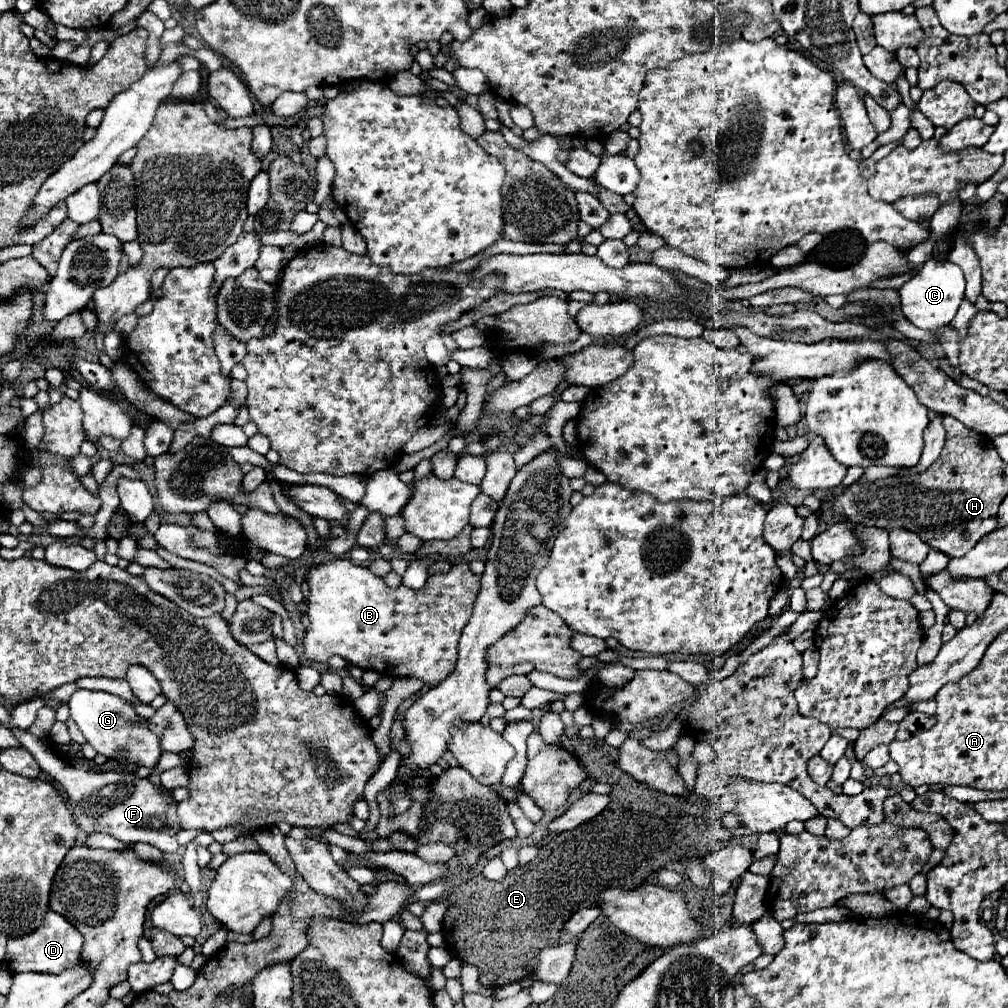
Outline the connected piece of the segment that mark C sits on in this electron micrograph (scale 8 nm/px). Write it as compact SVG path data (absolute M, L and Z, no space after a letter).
M930 259L898 290L902 314L922 330L937 330L949 324L964 298L965 278L961 268L948 260Z

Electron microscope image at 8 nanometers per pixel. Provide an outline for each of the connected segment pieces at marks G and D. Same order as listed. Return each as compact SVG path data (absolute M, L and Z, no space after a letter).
M76 690L68 700L70 718L76 722L80 732L86 736L88 744L104 754L106 758L114 758L116 752L124 750L126 758L118 762L132 762L138 766L154 766L160 758L160 740L148 728L144 718L138 718L134 708L120 696L98 692L98 690Z
M48 912L42 926L32 932L26 934L22 938L12 938L8 940L8 948L6 948L6 966L10 968L10 972L18 974L18 972L44 972L44 974L59 974L66 968L76 963L80 958L80 950L82 950L84 938L82 934L60 914L56 912Z

